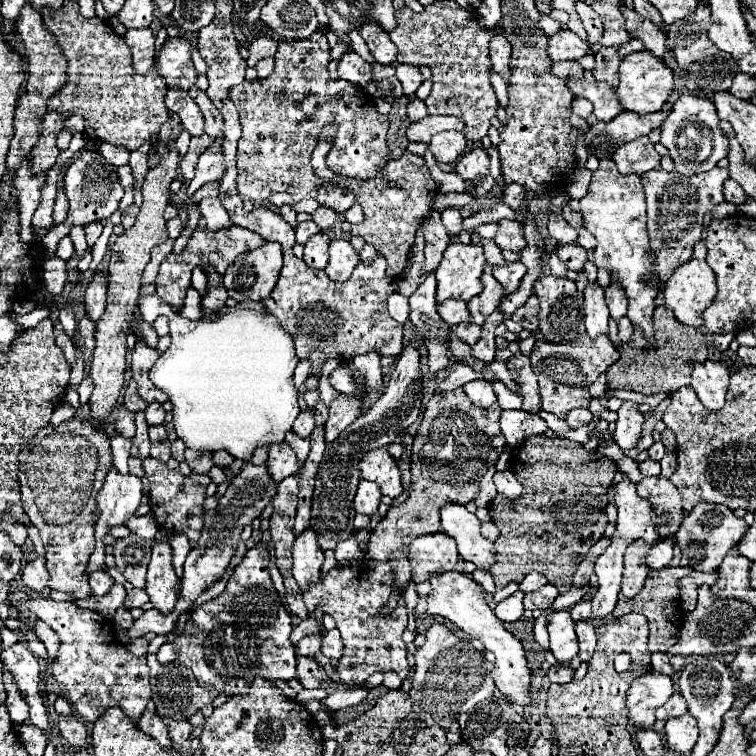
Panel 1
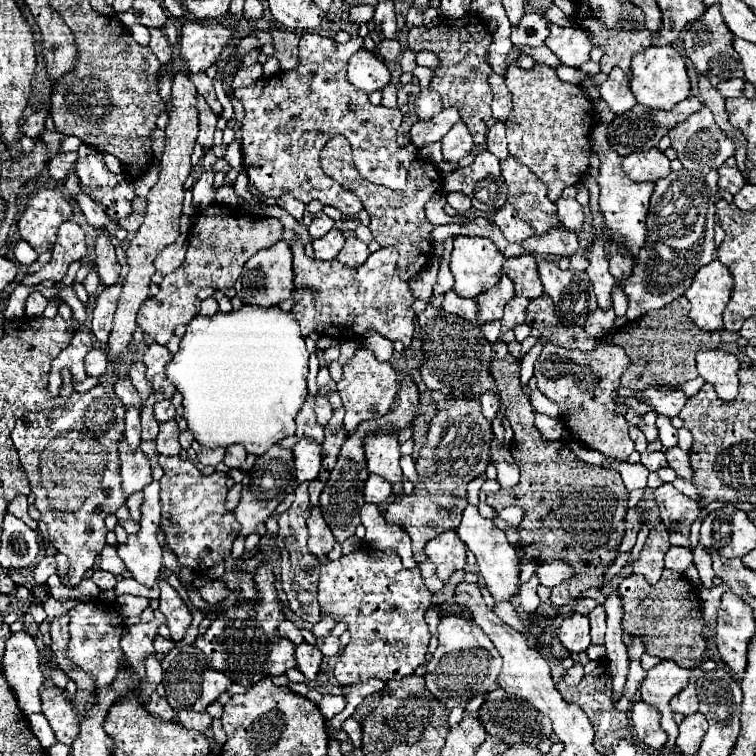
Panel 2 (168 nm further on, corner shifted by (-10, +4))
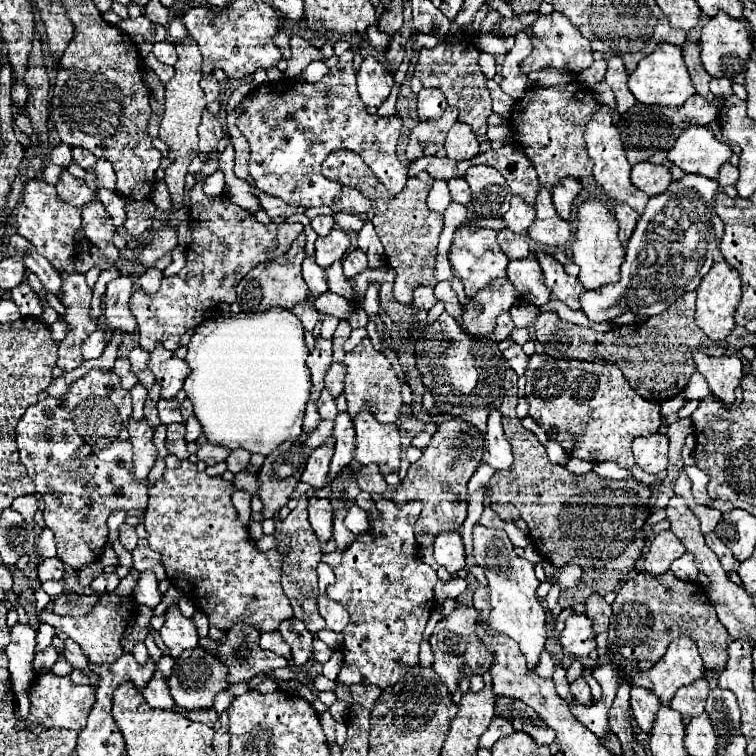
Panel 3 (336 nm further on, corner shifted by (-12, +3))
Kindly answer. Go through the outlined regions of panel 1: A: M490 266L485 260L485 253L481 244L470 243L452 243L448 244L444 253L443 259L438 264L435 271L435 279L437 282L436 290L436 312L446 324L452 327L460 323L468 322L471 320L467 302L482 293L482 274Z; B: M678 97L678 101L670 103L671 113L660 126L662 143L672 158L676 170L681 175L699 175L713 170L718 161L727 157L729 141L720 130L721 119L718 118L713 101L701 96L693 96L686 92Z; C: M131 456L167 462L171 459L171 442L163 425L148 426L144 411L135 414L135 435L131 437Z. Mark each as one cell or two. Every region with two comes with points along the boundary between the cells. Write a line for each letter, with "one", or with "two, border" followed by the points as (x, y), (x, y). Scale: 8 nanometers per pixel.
A: two, border (466, 302), (458, 298), (448, 298), (437, 304)
B: one
C: two, border (149, 426), (149, 441), (150, 456)

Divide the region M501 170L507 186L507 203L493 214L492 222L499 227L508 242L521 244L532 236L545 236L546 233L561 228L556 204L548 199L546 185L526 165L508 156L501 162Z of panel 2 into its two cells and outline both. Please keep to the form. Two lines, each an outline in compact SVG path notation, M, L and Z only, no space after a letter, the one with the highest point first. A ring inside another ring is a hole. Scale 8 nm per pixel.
M508 156L501 162L501 170L507 186L507 202L530 225L534 236L545 236L561 228L556 204L548 199L546 185L526 165Z
M508 202L493 214L493 218L492 222L499 227L503 237L510 243L521 244L534 236L530 225L520 219L514 206L509 205Z

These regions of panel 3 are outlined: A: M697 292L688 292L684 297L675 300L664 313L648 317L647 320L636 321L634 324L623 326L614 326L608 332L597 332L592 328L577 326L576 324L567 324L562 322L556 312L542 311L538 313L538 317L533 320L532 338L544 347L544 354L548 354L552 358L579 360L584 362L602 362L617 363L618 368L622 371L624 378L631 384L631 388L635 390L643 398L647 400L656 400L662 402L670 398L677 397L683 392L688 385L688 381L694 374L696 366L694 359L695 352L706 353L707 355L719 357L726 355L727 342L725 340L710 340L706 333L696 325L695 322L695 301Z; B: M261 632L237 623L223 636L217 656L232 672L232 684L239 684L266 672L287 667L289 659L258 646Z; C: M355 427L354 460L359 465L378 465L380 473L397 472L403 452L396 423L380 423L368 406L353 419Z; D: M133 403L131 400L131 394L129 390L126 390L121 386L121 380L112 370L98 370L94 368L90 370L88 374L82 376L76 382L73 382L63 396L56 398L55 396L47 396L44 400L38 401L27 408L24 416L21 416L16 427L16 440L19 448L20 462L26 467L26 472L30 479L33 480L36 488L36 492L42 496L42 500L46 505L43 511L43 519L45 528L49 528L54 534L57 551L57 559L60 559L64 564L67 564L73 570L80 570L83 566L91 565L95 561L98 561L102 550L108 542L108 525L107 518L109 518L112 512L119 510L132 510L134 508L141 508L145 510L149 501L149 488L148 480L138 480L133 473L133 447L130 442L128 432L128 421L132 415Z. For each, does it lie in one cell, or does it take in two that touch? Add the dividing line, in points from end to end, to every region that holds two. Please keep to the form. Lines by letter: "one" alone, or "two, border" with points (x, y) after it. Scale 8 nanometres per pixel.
A: one
B: one
C: one
D: one

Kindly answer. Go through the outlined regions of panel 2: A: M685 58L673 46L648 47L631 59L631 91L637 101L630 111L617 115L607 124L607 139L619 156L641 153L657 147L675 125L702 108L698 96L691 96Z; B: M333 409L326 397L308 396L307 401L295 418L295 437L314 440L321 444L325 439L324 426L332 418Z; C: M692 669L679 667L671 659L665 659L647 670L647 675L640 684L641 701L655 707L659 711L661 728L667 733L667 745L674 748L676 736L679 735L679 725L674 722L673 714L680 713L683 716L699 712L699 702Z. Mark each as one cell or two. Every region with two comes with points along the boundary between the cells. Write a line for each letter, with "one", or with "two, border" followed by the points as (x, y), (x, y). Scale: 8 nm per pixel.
A: two, border (690, 96), (688, 95), (669, 109), (650, 108), (637, 104)
B: two, border (315, 397), (313, 405), (314, 419), (323, 427)
C: two, border (692, 680), (669, 701), (668, 706), (673, 713)

